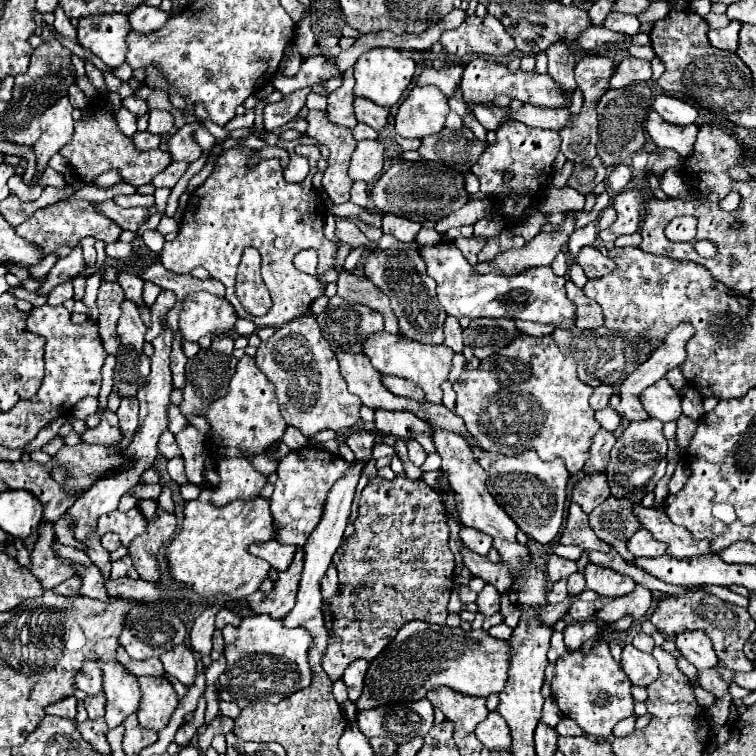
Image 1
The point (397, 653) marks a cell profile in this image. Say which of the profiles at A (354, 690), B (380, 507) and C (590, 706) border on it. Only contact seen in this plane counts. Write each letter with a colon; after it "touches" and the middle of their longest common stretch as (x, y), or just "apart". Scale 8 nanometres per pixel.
A: touches (363, 682)
B: touches (402, 626)
C: apart

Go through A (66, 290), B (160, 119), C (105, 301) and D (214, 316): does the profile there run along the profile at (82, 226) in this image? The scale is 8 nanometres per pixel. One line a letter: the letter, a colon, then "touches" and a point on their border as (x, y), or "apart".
A: apart
B: apart
C: apart
D: apart

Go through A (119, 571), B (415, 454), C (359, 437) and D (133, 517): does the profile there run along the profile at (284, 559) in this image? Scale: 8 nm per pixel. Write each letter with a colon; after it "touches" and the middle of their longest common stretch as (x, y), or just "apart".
A: apart
B: apart
C: apart
D: apart

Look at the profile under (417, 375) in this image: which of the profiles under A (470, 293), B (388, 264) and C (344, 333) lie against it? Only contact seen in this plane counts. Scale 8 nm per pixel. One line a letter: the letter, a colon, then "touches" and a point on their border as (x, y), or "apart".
A: apart
B: touches (418, 340)
C: touches (370, 336)

